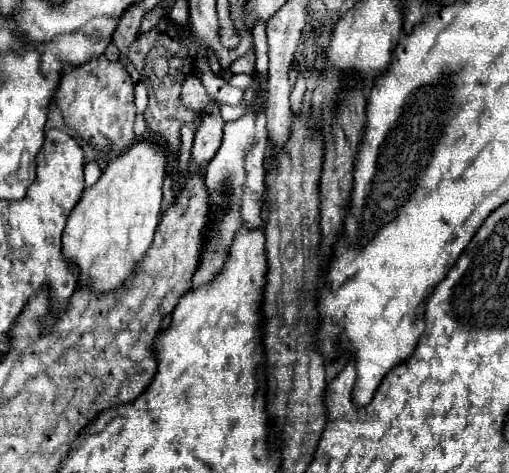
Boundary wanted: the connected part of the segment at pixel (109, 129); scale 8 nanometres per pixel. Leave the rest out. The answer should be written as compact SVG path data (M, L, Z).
M104 54L88 60L80 66L64 66L60 74L60 86L56 92L56 104L62 110L64 122L86 141L90 142L96 149L103 152L103 147L109 146L114 154L118 155L136 142L134 136L134 84L130 80L130 74L120 62L110 62Z

